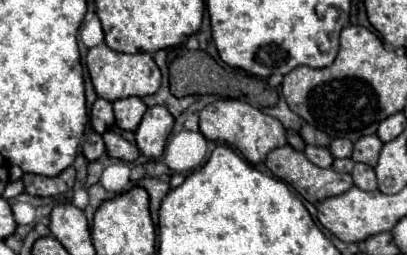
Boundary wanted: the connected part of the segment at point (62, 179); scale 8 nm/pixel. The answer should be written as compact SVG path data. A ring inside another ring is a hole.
M68 166L58 176L40 176L40 174L24 174L22 182L28 194L32 196L58 196L68 192L74 186L74 168Z

